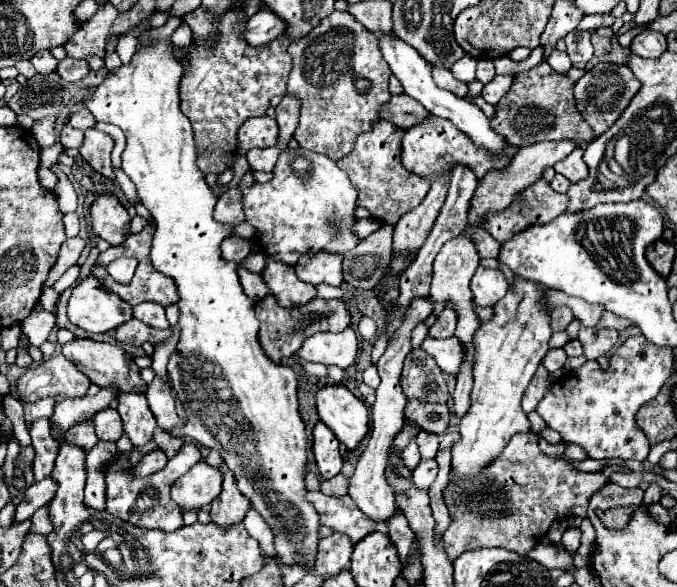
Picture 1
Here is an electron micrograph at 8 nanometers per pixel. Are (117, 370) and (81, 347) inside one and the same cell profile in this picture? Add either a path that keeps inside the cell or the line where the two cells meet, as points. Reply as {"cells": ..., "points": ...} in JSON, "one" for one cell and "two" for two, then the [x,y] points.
{"cells":"one","points":[[101,354]]}

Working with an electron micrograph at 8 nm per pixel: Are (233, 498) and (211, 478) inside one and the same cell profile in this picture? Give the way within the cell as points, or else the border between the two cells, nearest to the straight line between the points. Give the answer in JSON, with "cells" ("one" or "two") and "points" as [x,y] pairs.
{"cells":"two","points":[[208,508],[208,506],[214,501],[214,498],[217,498],[220,495],[220,492],[222,492],[223,474],[220,472],[219,468]]}

